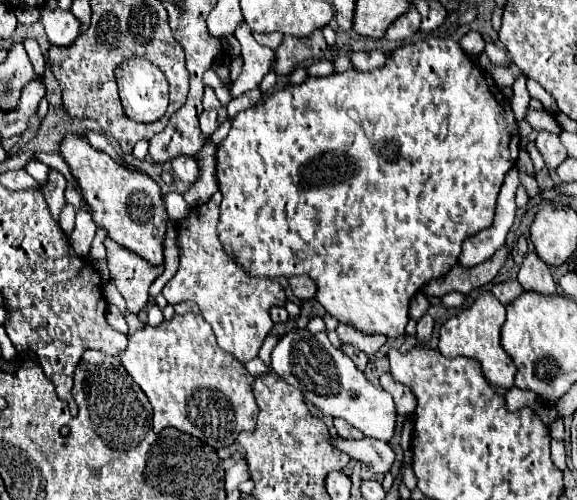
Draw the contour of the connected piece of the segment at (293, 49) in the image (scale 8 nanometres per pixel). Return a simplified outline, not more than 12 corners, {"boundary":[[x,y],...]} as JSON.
{"boundary":[[322,30],[285,36],[275,50],[273,70],[289,74],[303,60],[327,50]]}

